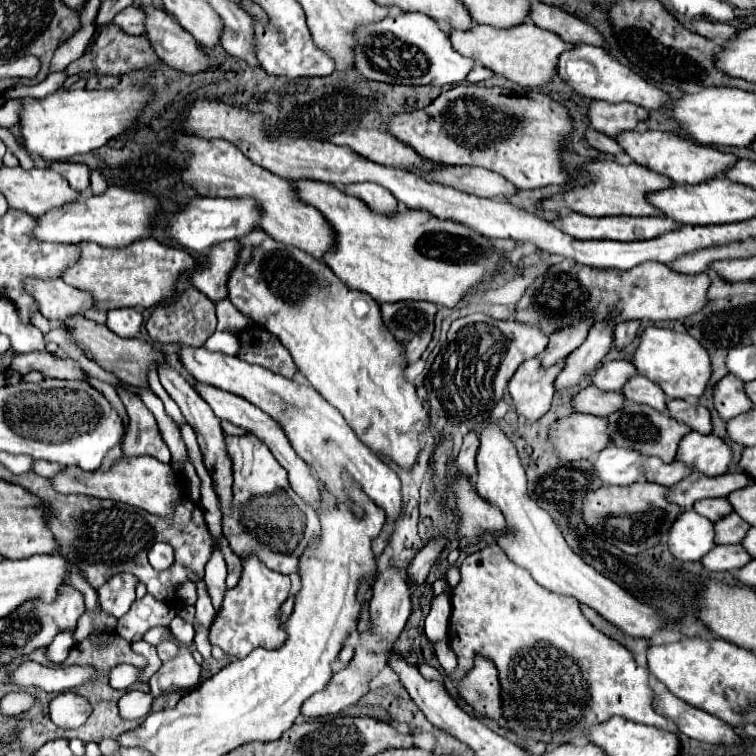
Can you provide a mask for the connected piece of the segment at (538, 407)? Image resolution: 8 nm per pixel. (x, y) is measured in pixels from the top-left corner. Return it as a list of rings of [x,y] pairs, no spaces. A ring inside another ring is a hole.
[[[539,358],[523,362],[523,366],[517,368],[513,378],[509,380],[507,392],[521,422],[533,424],[547,414],[555,394],[553,380],[559,372],[561,362],[557,362],[557,366],[551,366],[549,370],[541,370]]]

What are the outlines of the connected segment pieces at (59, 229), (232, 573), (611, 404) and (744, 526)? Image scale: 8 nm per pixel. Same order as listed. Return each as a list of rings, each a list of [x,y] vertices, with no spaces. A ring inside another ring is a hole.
[[[111,184],[101,196],[83,194],[69,204],[47,210],[43,216],[37,218],[37,226],[33,228],[33,238],[37,238],[39,242],[67,242],[67,244],[69,242],[77,244],[87,240],[99,246],[121,248],[149,234],[151,216],[155,214],[155,210],[157,210],[155,196],[143,192],[131,192]]]
[[[225,538],[219,542],[219,546],[221,546],[221,550],[223,550],[223,556],[225,556],[225,562],[227,565],[227,588],[235,588],[237,582],[239,582],[239,578],[241,578],[241,570],[243,570],[243,568],[241,568],[241,558],[237,558],[237,556],[229,550]]]
[[[591,384],[573,398],[573,404],[575,404],[577,412],[595,414],[595,416],[609,416],[609,414],[623,408],[625,396],[621,392],[605,392],[605,390]]]
[[[729,514],[717,522],[717,544],[739,544],[749,532],[749,522],[739,518],[739,514]]]

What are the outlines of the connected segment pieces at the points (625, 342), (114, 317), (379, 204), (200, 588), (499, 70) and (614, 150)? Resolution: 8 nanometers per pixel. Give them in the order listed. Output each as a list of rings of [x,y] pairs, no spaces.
[[[637,320],[617,324],[615,330],[613,330],[613,344],[615,344],[615,348],[617,350],[627,348],[633,342],[633,338],[637,336],[637,330],[639,330],[639,322]]]
[[[117,308],[107,312],[107,328],[123,338],[133,338],[139,334],[143,316],[135,308]]]
[[[361,182],[361,184],[349,184],[345,188],[345,192],[363,200],[377,214],[385,214],[385,216],[397,214],[397,200],[383,186],[377,186],[371,182]]]
[[[191,574],[191,582],[197,586],[197,602],[195,602],[195,608],[197,608],[197,620],[203,624],[203,626],[211,626],[213,622],[213,614],[215,614],[215,608],[211,604],[211,596],[207,592],[207,582],[195,574]]]
[[[523,22],[507,30],[493,28],[489,24],[475,24],[469,30],[449,30],[449,38],[453,48],[477,64],[489,68],[497,76],[505,76],[507,80],[519,84],[519,86],[529,86],[529,88],[539,88],[547,84],[555,76],[555,66],[557,58],[561,52],[571,50],[573,44],[563,42],[561,36],[541,30],[533,22]]]
[[[589,128],[589,130],[585,132],[585,138],[587,138],[589,146],[593,146],[593,148],[595,148],[595,150],[599,150],[599,152],[613,154],[613,156],[617,156],[617,154],[621,154],[621,152],[623,152],[623,150],[615,144],[615,138],[605,136],[605,134],[601,134],[601,132],[593,130],[593,128]]]

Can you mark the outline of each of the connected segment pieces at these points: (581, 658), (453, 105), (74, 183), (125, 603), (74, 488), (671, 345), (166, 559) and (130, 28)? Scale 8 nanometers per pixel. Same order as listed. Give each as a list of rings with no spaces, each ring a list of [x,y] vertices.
[[[489,544],[485,550],[463,560],[461,582],[451,590],[451,622],[447,636],[463,670],[469,670],[475,654],[483,654],[497,662],[501,686],[505,686],[505,718],[509,718],[509,726],[513,726],[511,732],[519,738],[557,746],[577,740],[593,722],[605,722],[605,718],[611,716],[623,716],[633,722],[677,732],[669,720],[653,710],[653,692],[647,680],[649,672],[635,664],[633,654],[595,630],[591,622],[583,618],[579,602],[573,596],[539,586],[531,574],[515,566],[497,544]]]
[[[461,84],[421,110],[389,116],[383,126],[385,132],[411,146],[425,160],[445,166],[481,166],[501,174],[521,190],[565,182],[559,150],[561,140],[571,130],[571,118],[561,104],[541,90],[519,90],[517,94],[505,88]]]
[[[51,162],[49,168],[57,174],[61,174],[69,186],[77,192],[85,192],[89,188],[89,170],[85,164],[75,164],[75,162]]]
[[[115,574],[109,582],[105,582],[105,586],[97,590],[101,608],[113,614],[115,618],[125,616],[131,604],[135,602],[133,600],[135,588],[137,588],[137,578],[133,578],[133,574]]]
[[[153,456],[119,458],[113,462],[109,470],[97,470],[97,472],[85,472],[79,466],[63,466],[61,472],[57,472],[51,478],[51,486],[59,494],[85,494],[85,496],[125,502],[129,506],[141,508],[149,514],[157,514],[163,518],[169,518],[169,514],[173,514],[173,506],[181,500],[181,488],[185,498],[185,480],[177,478],[169,464],[161,464]]]
[[[645,328],[633,364],[639,374],[657,382],[669,398],[701,398],[711,378],[711,358],[707,350],[693,336],[669,328]]]
[[[155,542],[149,550],[149,562],[155,570],[167,570],[173,564],[173,548],[165,542]]]
[[[129,6],[113,18],[113,24],[117,24],[125,34],[143,34],[143,20],[141,10],[137,6]]]

